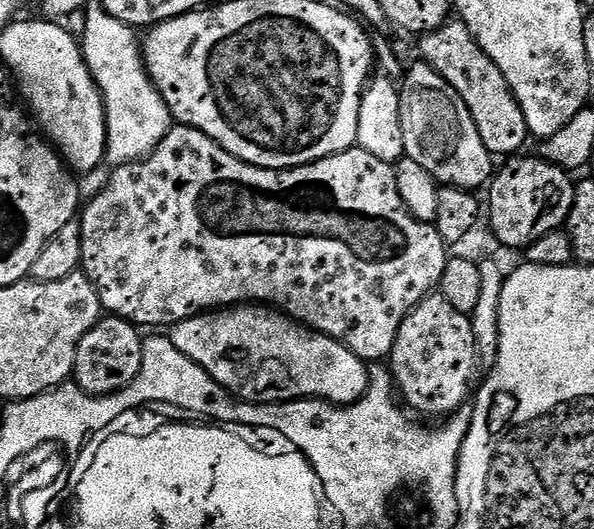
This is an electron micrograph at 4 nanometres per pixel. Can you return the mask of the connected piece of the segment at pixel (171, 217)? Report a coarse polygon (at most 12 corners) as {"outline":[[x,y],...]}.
{"outline":[[193,126],[83,207],[137,328],[263,304],[365,364],[450,257],[359,148]]}

